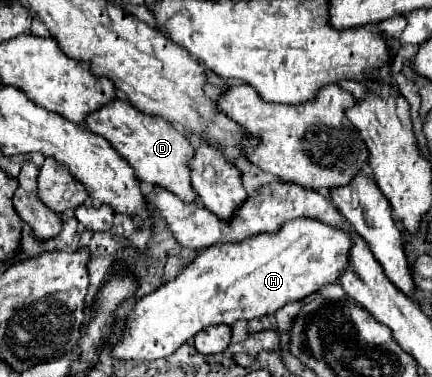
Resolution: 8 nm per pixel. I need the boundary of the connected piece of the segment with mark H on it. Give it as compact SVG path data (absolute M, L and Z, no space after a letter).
M295 218L291 222L283 222L275 234L257 234L255 238L247 238L247 242L209 246L207 250L199 252L175 280L161 284L155 292L143 296L135 304L123 338L113 348L113 356L121 360L165 358L197 332L213 324L231 326L237 320L253 320L265 314L275 314L285 304L305 300L307 296L317 294L321 288L339 282L339 274L343 274L343 270L349 266L351 246L353 242L345 230L327 226L325 222L315 222L315 218Z

